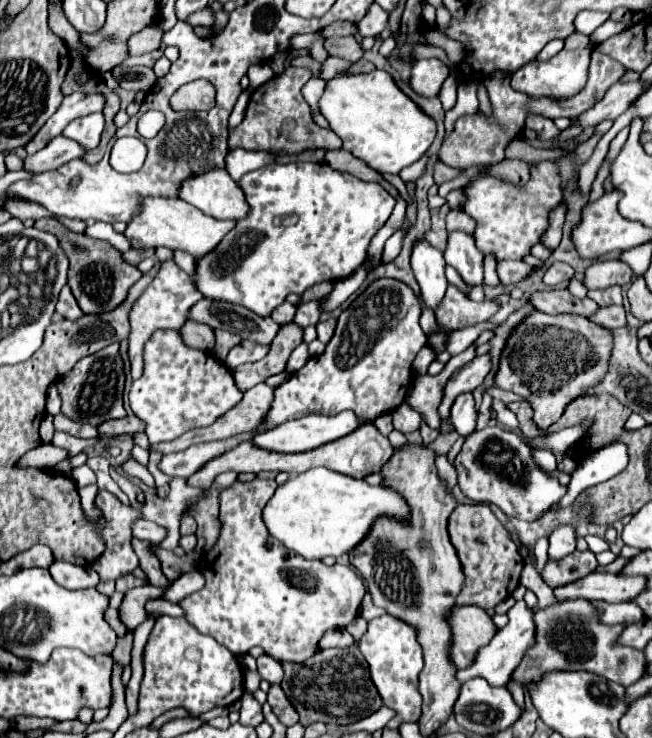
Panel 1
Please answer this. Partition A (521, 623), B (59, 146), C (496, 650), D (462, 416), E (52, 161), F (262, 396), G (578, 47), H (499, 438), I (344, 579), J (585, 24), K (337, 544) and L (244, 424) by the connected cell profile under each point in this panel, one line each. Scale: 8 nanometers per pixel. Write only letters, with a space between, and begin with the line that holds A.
A C
B E
D
F L
G
H
I
J
K

